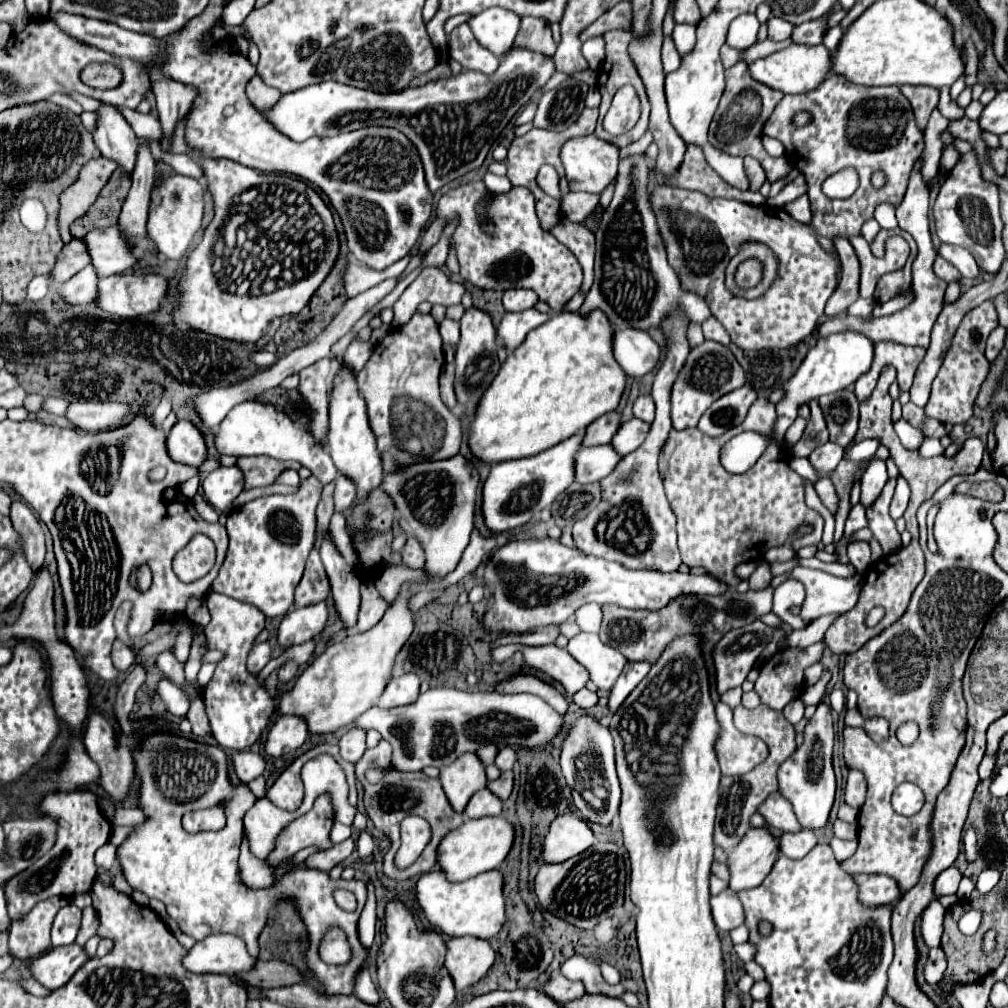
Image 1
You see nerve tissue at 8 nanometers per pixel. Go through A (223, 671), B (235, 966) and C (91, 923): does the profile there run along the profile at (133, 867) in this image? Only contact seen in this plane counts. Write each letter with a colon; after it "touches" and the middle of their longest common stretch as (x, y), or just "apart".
A: touches (223, 749)
B: touches (232, 935)
C: apart

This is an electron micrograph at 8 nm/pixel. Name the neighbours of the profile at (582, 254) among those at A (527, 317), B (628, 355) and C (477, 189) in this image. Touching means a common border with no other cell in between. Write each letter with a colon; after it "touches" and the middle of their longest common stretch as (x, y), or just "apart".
A: apart
B: apart
C: touches (573, 256)

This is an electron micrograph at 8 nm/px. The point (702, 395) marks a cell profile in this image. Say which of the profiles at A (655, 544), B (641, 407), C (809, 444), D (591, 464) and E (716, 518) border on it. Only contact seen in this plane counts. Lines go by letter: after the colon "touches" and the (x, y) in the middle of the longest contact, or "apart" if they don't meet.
A: touches (670, 388)
B: apart
C: apart
D: apart
E: touches (684, 429)

